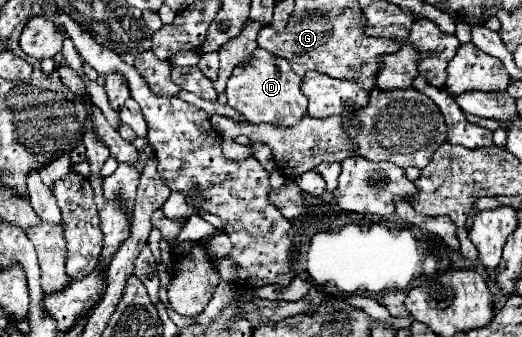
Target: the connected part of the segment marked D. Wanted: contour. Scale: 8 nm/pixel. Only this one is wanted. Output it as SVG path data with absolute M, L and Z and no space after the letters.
M258 49L248 65L238 65L226 83L228 105L250 123L268 123L276 127L292 127L306 115L308 99L300 89L302 79L290 69L288 61Z

